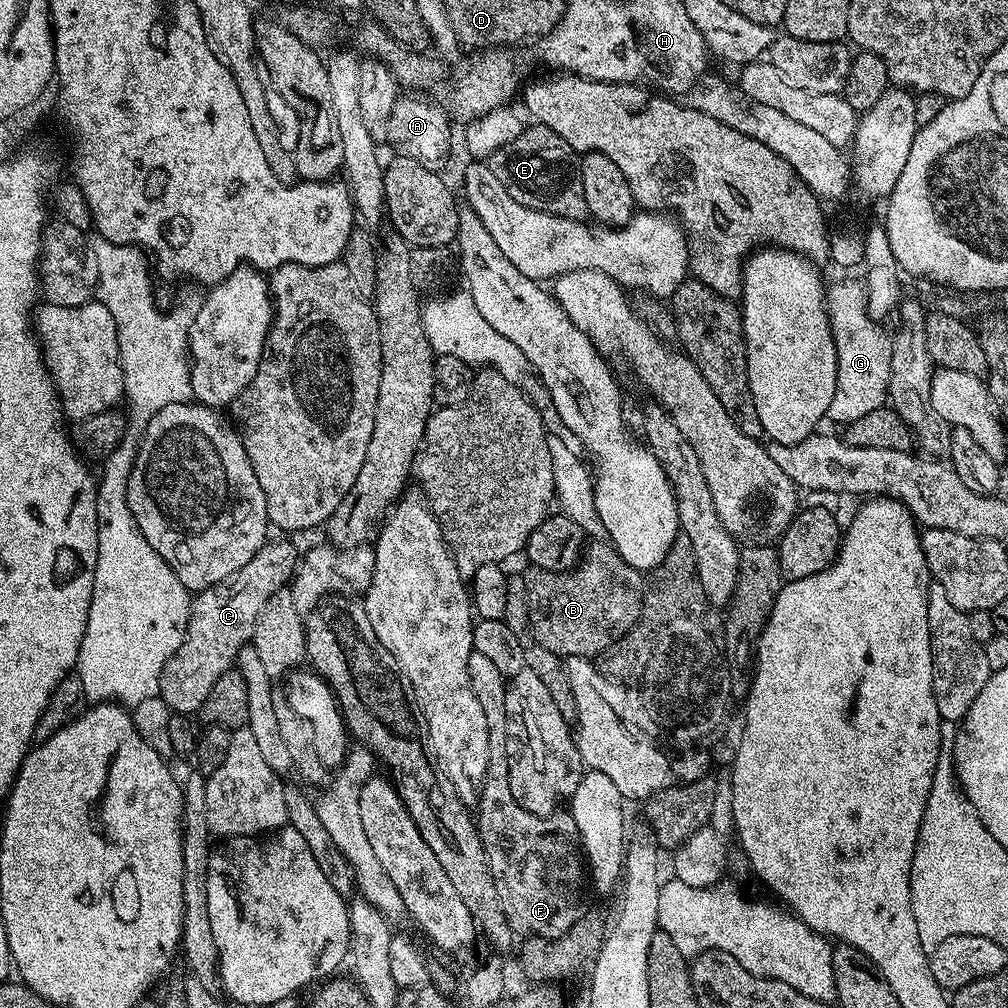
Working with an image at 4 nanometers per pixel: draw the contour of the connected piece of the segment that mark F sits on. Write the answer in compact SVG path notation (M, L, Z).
M493 759L488 766L488 774L480 785L480 795L476 806L476 823L479 838L487 856L494 888L498 893L499 906L507 924L515 935L538 936L554 940L563 936L576 924L580 917L578 902L582 890L584 862L579 847L579 832L571 813L557 810L548 816L530 814L518 806L514 794L510 794L508 765L503 759Z

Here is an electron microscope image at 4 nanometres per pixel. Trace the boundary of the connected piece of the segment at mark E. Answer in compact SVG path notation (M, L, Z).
M533 123L525 127L524 132L514 138L514 142L502 146L502 150L489 156L486 163L492 169L494 178L506 186L506 194L510 194L514 202L522 202L522 206L571 220L589 219L586 198L582 198L577 153L565 140L558 138L554 130Z

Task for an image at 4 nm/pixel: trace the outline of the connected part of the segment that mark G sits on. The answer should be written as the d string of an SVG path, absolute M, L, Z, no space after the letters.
M844 280L827 289L828 321L838 358L838 378L834 390L834 402L830 402L827 419L837 426L854 422L870 410L885 407L890 382L890 358L892 342L889 333L879 328L877 321L868 314L868 293L865 285L856 280Z

